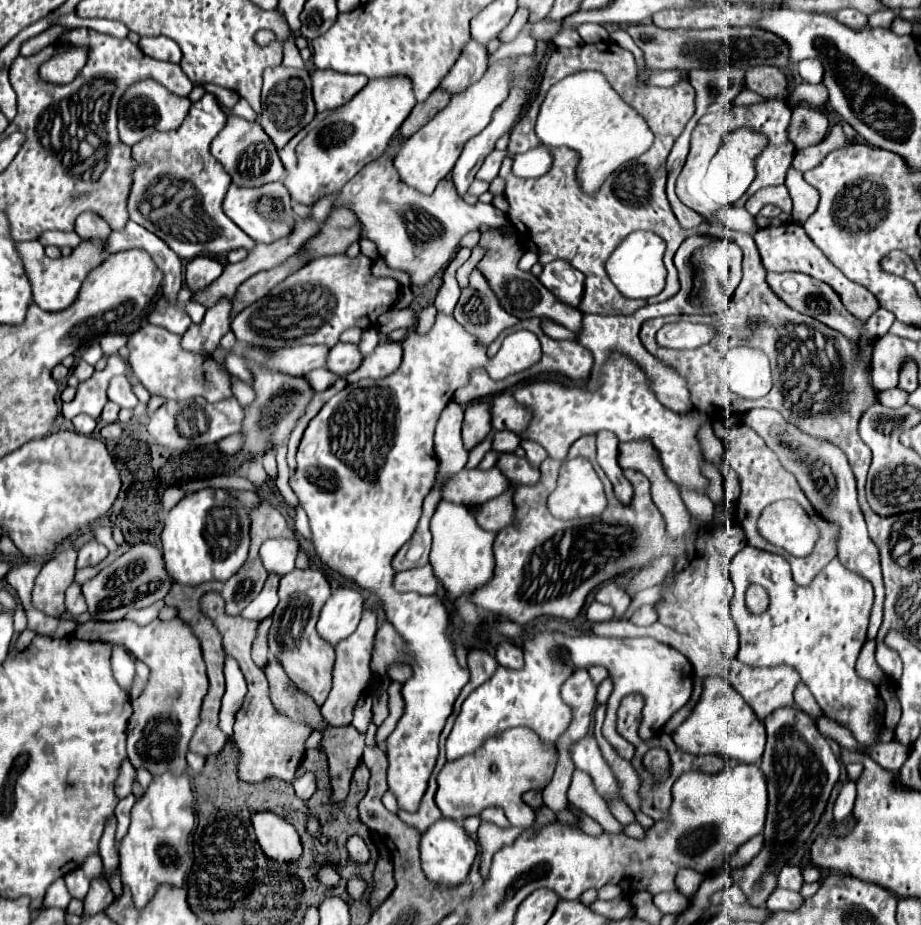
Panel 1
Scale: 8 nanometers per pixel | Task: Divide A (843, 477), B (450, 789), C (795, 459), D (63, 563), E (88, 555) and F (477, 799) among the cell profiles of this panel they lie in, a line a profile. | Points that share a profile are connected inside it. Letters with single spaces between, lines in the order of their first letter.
A C
B F
D
E

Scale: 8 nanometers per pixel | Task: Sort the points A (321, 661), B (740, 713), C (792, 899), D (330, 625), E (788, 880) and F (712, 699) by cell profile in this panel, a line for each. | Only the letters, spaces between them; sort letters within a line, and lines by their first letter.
A
B F
C
D
E

